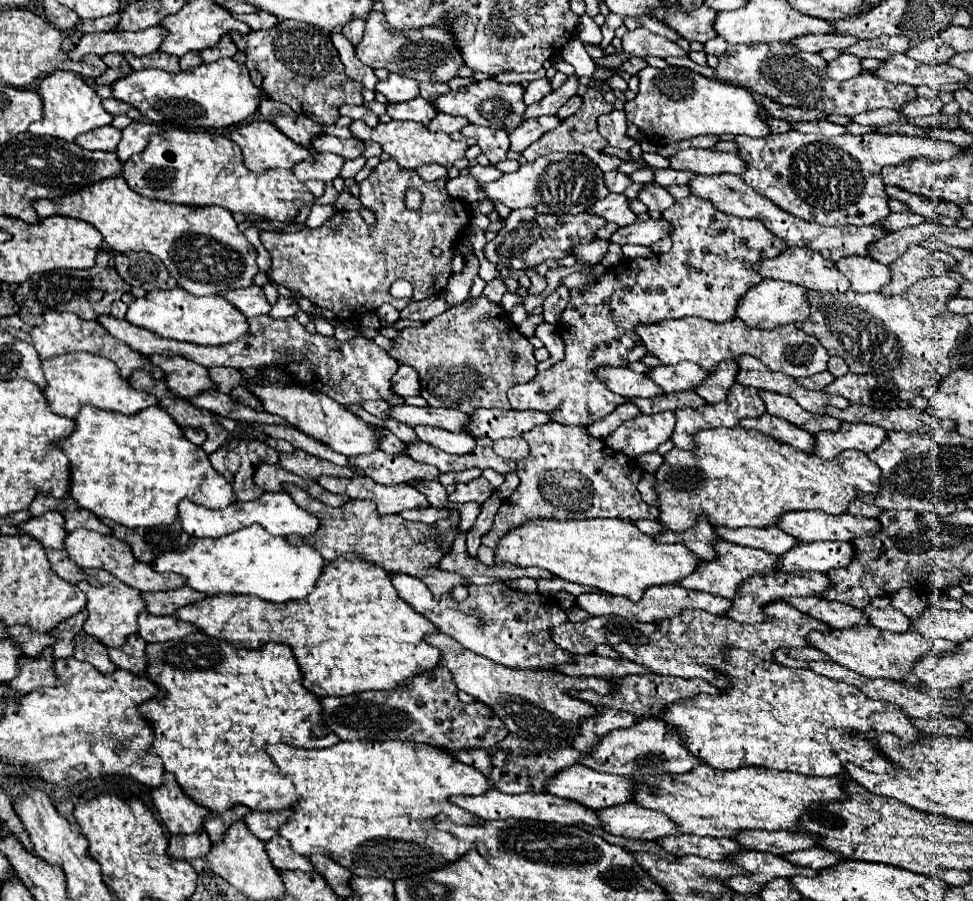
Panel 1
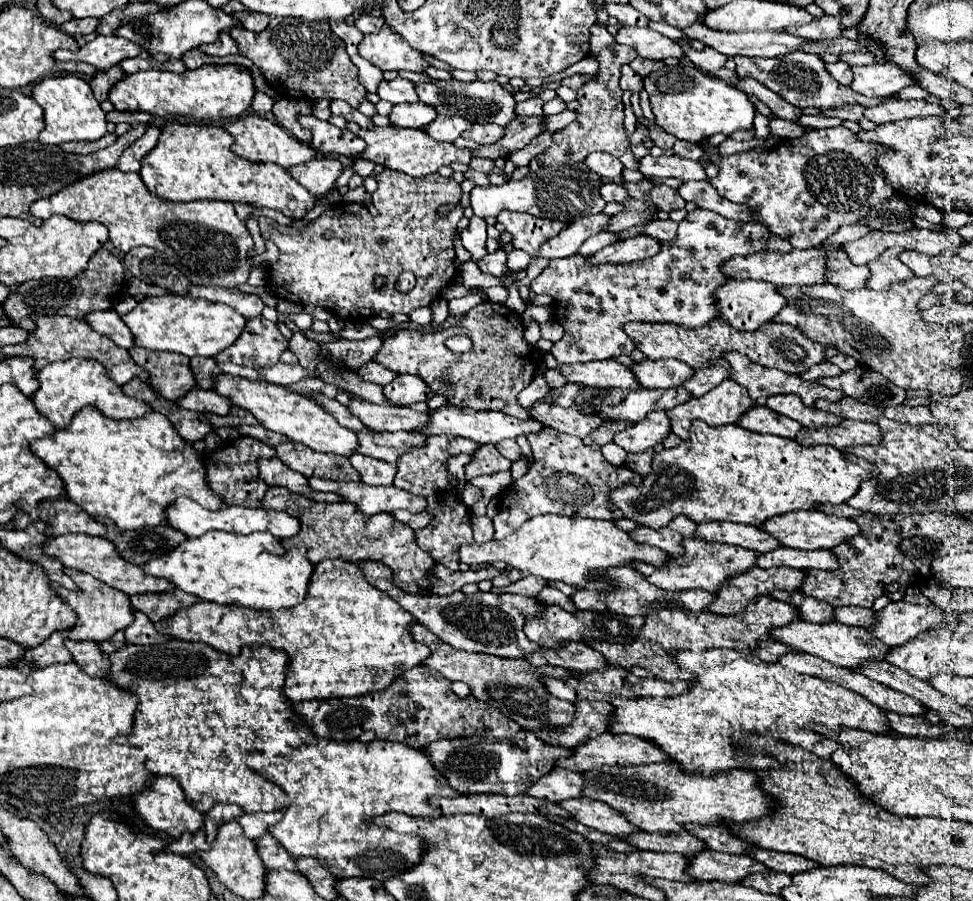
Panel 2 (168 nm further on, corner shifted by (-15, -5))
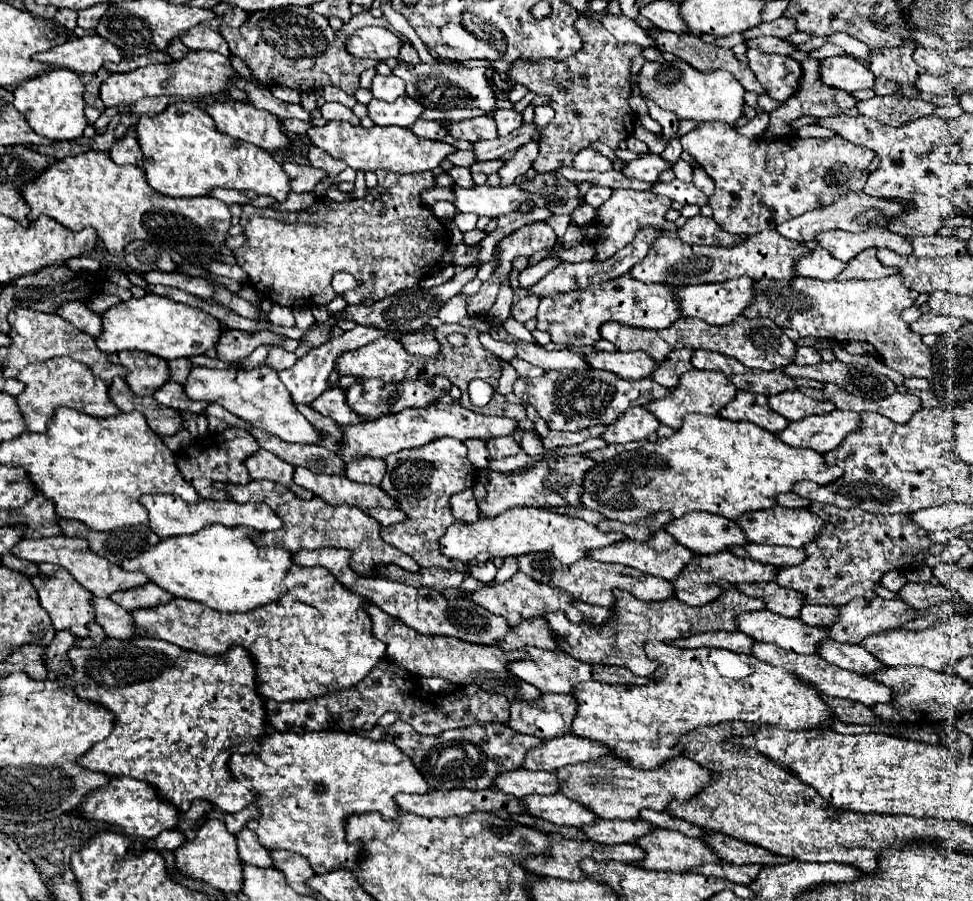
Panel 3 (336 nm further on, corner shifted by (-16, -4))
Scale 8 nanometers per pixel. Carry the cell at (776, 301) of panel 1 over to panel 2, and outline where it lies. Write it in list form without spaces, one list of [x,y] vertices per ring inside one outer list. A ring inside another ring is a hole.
[[[729,280],[715,290],[715,300],[719,302],[719,318],[737,330],[757,330],[761,324],[771,322],[787,304],[787,300],[777,294],[777,286],[763,280]]]

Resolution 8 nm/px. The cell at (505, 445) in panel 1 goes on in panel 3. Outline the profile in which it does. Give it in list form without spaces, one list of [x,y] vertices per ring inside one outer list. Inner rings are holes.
[[[496,437],[496,441],[488,441],[488,451],[492,459],[502,459],[516,455],[520,451],[520,445],[514,437]]]

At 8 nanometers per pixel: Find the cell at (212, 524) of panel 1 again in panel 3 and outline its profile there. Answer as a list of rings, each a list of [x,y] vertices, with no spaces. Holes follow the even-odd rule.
[[[144,495],[144,497],[140,497],[140,503],[150,513],[152,529],[164,539],[176,537],[176,535],[192,535],[214,523],[222,523],[226,527],[244,525],[244,527],[252,527],[256,531],[278,531],[284,527],[282,519],[272,509],[268,509],[268,505],[260,505],[260,503],[234,503],[234,501],[202,499],[200,503],[192,505],[192,503],[182,501],[176,495]]]

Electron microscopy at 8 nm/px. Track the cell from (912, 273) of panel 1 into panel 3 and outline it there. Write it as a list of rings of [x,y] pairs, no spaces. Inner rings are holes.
[[[866,249],[856,259],[848,263],[848,267],[842,271],[838,281],[842,279],[880,279],[890,275],[890,271],[896,271],[894,267],[880,265],[880,259],[876,255],[878,249]]]

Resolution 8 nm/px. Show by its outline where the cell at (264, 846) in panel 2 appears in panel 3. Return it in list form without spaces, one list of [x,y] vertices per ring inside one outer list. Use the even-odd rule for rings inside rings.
[[[242,829],[238,835],[238,853],[240,853],[240,859],[248,865],[256,865],[256,867],[274,867],[274,861],[270,857],[270,851],[260,845],[256,833],[252,833],[250,829]]]

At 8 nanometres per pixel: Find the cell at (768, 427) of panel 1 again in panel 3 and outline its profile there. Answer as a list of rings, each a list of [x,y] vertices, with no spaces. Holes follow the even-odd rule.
[[[736,393],[736,401],[728,403],[720,413],[720,417],[730,421],[750,421],[770,433],[780,433],[788,427],[788,419],[778,415],[768,407],[766,397],[756,397],[752,393]]]

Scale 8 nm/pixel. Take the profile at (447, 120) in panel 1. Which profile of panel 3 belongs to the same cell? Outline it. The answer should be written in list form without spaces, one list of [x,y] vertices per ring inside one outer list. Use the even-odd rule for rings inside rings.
[[[416,121],[416,125],[412,125],[412,131],[420,137],[428,137],[428,139],[444,139],[448,135],[448,129],[444,127],[444,123],[450,121]]]

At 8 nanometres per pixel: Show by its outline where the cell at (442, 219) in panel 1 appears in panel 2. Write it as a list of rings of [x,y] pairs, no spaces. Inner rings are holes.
[[[383,170],[375,179],[378,187],[371,196],[379,210],[377,218],[363,204],[355,202],[329,206],[305,228],[281,226],[269,218],[259,218],[261,236],[279,248],[279,260],[269,264],[267,270],[265,288],[271,294],[295,304],[321,306],[341,320],[371,318],[373,308],[379,308],[379,294],[383,294],[383,312],[387,314],[409,314],[439,298],[441,288],[457,274],[453,264],[453,234],[463,216],[463,208],[457,204],[457,198],[461,198],[459,184],[439,174],[411,178],[395,170]],[[441,204],[453,204],[449,214],[439,216],[437,210]],[[405,270],[415,274],[417,284],[411,292],[401,294],[395,290],[395,282]],[[377,272],[383,272],[387,278],[383,292],[373,288],[373,276]],[[365,286],[371,286],[371,290],[365,290]]]

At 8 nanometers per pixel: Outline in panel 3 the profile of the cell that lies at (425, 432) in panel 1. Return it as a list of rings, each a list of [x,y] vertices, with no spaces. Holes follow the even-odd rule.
[[[442,437],[436,439],[428,445],[422,445],[420,449],[404,449],[398,453],[388,455],[386,459],[386,467],[388,473],[384,475],[384,481],[380,483],[380,487],[396,501],[400,501],[400,509],[408,513],[408,521],[402,521],[400,527],[404,529],[394,529],[394,527],[384,527],[382,529],[382,539],[388,541],[390,545],[402,549],[404,553],[412,555],[416,559],[416,563],[420,567],[444,567],[448,569],[448,559],[440,553],[440,537],[446,533],[448,529],[448,509],[450,509],[450,497],[454,493],[460,493],[468,487],[474,485],[478,473],[474,473],[472,463],[466,459],[466,447],[460,439],[452,439],[452,437]]]

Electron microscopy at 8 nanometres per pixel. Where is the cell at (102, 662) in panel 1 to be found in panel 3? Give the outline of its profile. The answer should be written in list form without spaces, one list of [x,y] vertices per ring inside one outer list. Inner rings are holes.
[[[58,631],[56,633],[54,641],[46,649],[46,665],[48,665],[52,675],[56,675],[56,677],[74,675],[74,667],[70,663],[68,651],[72,647],[76,647],[76,641],[78,641],[76,635],[72,637],[72,633],[68,633],[68,631]]]

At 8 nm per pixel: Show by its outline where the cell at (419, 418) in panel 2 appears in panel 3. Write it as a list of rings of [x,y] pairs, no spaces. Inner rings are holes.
[[[328,389],[324,391],[314,403],[312,409],[316,409],[318,413],[332,417],[334,421],[340,421],[340,425],[358,425],[358,423],[366,423],[366,419],[358,413],[352,413],[348,401],[346,401],[346,393],[344,389]]]

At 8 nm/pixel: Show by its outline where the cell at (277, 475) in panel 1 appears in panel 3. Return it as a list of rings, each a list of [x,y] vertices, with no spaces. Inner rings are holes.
[[[260,449],[258,453],[254,453],[252,457],[248,457],[248,461],[244,461],[248,473],[252,479],[260,481],[260,479],[268,479],[274,483],[280,483],[284,487],[290,487],[294,481],[294,467],[290,463],[284,463],[280,457],[274,457],[272,453]]]

